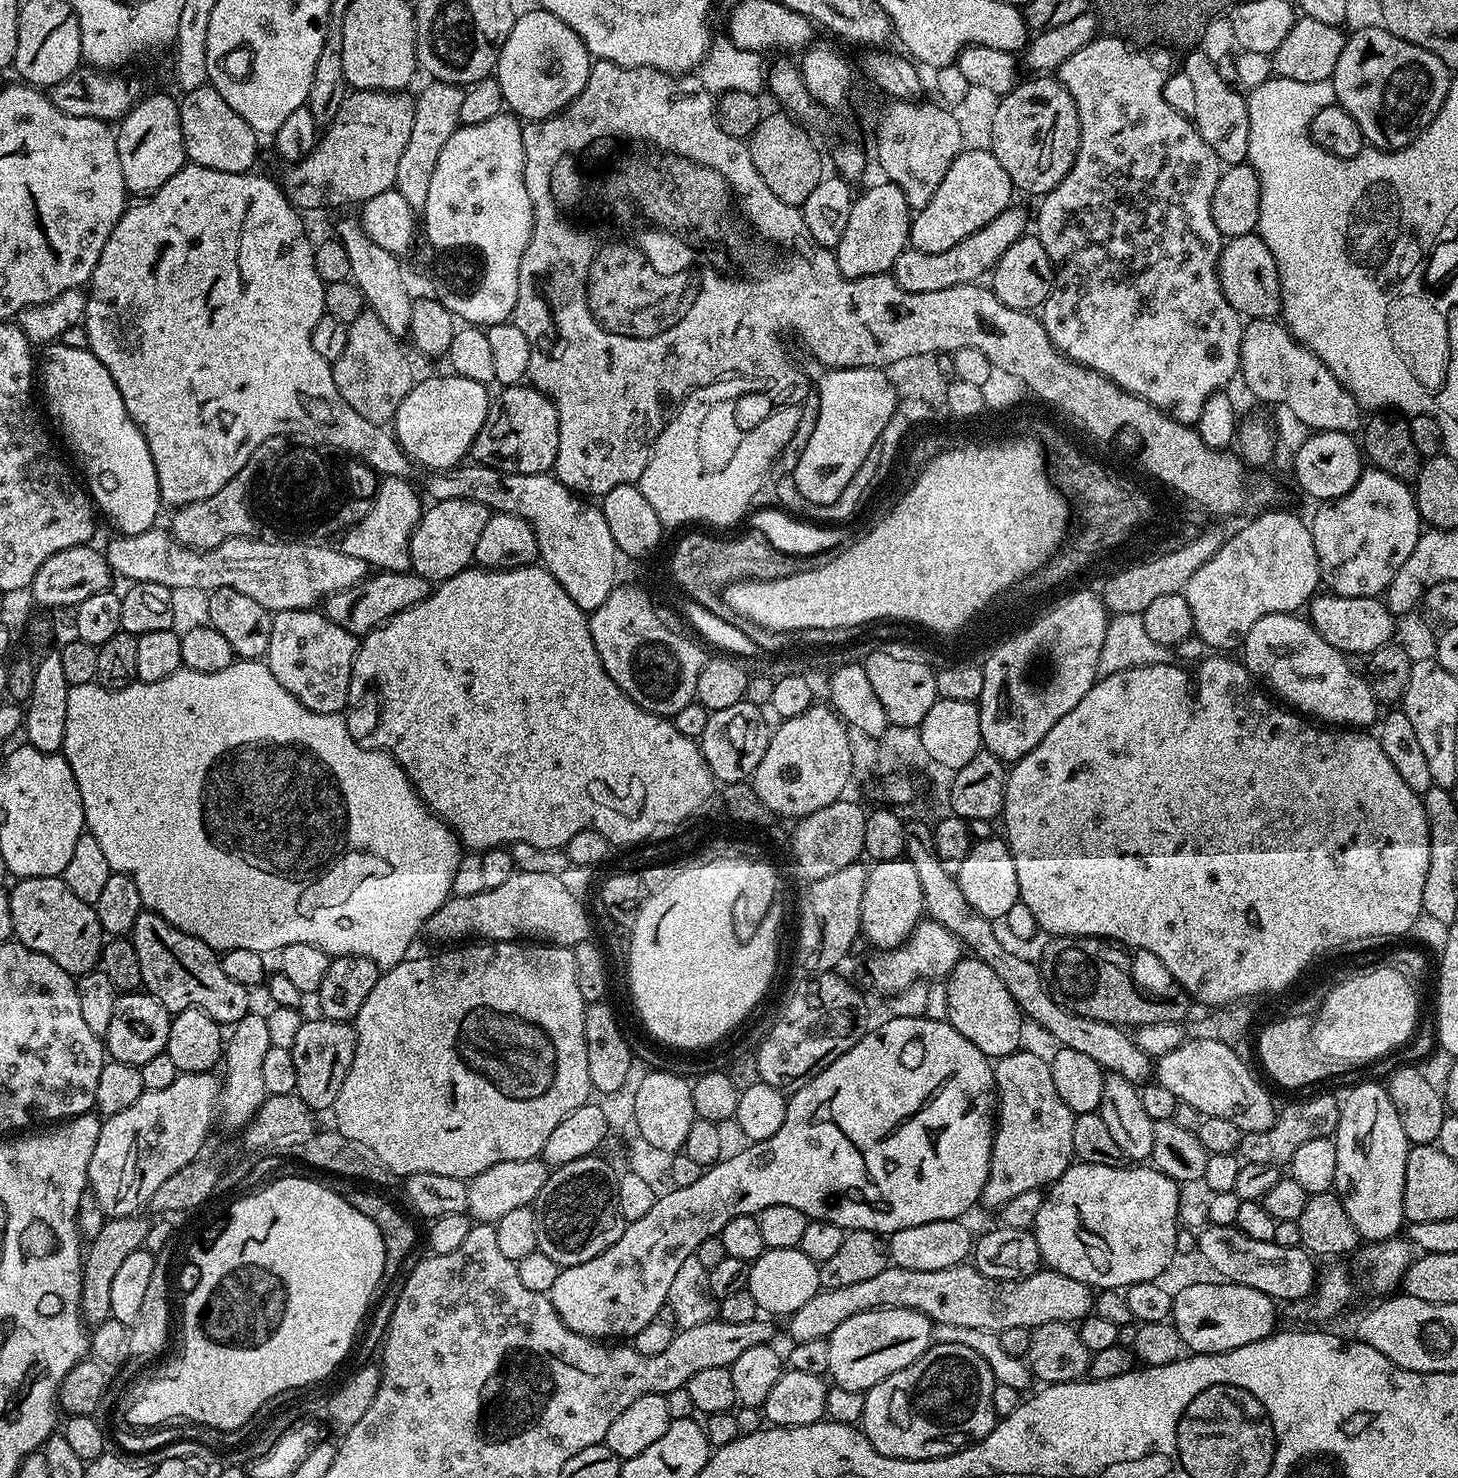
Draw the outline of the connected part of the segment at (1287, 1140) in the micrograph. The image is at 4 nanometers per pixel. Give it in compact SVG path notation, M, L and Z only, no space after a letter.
M1312 1096L1309 1100L1300 1100L1297 1104L1281 1107L1276 1120L1266 1130L1246 1132L1240 1143L1239 1159L1245 1164L1262 1162L1262 1166L1291 1165L1294 1153L1306 1142L1314 1142L1314 1138L1329 1138L1335 1133L1340 1117L1340 1100L1332 1096Z

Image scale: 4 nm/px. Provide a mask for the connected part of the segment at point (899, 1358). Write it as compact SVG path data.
M875 1308L859 1312L827 1337L830 1366L827 1375L837 1388L865 1393L878 1382L890 1378L898 1370L910 1366L924 1351L932 1347L932 1319L925 1312L909 1308Z

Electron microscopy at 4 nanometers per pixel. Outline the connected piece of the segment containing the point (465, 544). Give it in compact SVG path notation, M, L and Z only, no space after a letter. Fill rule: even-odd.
M445 498L429 505L421 511L420 525L414 530L408 549L412 559L411 571L439 582L454 578L454 574L463 572L475 561L475 547L486 527L490 510L484 504L459 498Z

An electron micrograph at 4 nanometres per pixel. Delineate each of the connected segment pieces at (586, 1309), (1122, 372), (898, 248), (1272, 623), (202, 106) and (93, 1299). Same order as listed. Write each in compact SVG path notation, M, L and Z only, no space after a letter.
M927 1016L920 1017L896 1017L887 1018L876 1029L865 1031L863 1038L857 1042L842 1058L830 1062L826 1070L822 1070L813 1076L811 1080L804 1081L804 1085L795 1089L787 1097L788 1109L786 1118L782 1126L778 1126L778 1134L774 1134L765 1140L757 1140L749 1143L748 1148L741 1152L736 1152L733 1156L725 1155L719 1162L705 1167L703 1174L698 1178L698 1182L691 1186L673 1187L672 1192L657 1195L654 1206L650 1206L650 1211L642 1218L631 1221L625 1227L622 1238L610 1246L598 1258L590 1258L590 1262L582 1262L578 1266L564 1268L558 1274L558 1282L554 1282L550 1293L550 1299L554 1310L566 1322L570 1330L574 1330L583 1336L593 1338L608 1338L604 1336L625 1336L631 1338L642 1330L651 1320L657 1319L663 1308L668 1303L670 1285L674 1283L674 1278L678 1270L682 1267L682 1262L686 1262L688 1256L694 1256L698 1246L706 1242L706 1238L719 1236L721 1230L730 1222L730 1218L739 1216L756 1216L766 1206L795 1206L797 1210L802 1210L809 1220L825 1220L834 1222L839 1228L845 1230L866 1230L867 1232L879 1232L881 1234L891 1234L898 1230L906 1230L906 1226L922 1226L926 1222L938 1222L939 1220L959 1220L967 1217L967 1212L975 1204L981 1203L980 1195L986 1186L986 1178L990 1170L990 1158L992 1157L992 1137L994 1135L994 1113L998 1108L996 1098L996 1074L994 1064L989 1057L974 1046L954 1026L947 1020L930 1020Z
M1100 34L1096 39L1091 40L1086 46L1082 46L1082 50L1078 50L1078 54L1070 54L1070 58L1066 58L1066 62L1062 62L1062 66L1058 70L1058 79L1060 85L1070 94L1070 98L1074 98L1074 106L1078 110L1078 122L1080 123L1080 149L1076 155L1074 166L1066 174L1066 178L1062 178L1062 182L1058 182L1058 186L1054 186L1054 190L1050 190L1039 201L1040 213L1034 216L1034 235L1040 239L1042 246L1046 246L1046 254L1050 254L1050 262L1054 269L1054 283L1052 285L1052 293L1048 295L1048 301L1042 306L1042 319L1044 321L1044 329L1050 338L1050 342L1064 356L1069 356L1074 362L1078 362L1082 366L1086 366L1090 370L1094 370L1098 374L1102 374L1107 380L1113 380L1120 388L1124 388L1128 392L1132 392L1135 396L1140 396L1146 402L1150 402L1158 410L1162 410L1164 415L1172 416L1178 422L1183 424L1195 425L1199 414L1202 413L1203 403L1215 392L1227 389L1228 383L1233 379L1237 379L1240 370L1240 346L1242 344L1242 334L1244 333L1245 321L1239 312L1234 310L1234 306L1230 306L1230 302L1226 302L1226 298L1220 289L1220 274L1218 265L1220 263L1220 249L1222 247L1222 237L1218 226L1214 222L1214 214L1212 213L1212 199L1214 198L1214 190L1220 181L1222 165L1220 159L1214 154L1214 150L1210 150L1210 146L1206 146L1206 142L1202 142L1202 134L1198 134L1198 130L1192 124L1191 119L1187 115L1184 116L1164 97L1164 87L1168 84L1168 75L1172 72L1172 56L1173 53L1163 46L1148 46L1141 50L1139 47L1133 46L1129 41L1121 38L1116 34Z
M881 182L866 189L861 196L859 193L852 202L850 222L846 222L846 231L834 250L838 270L848 280L891 273L898 254L909 247L912 218L906 194L896 184Z
M1286 612L1264 615L1250 628L1250 633L1241 645L1240 654L1250 676L1270 686L1285 705L1305 717L1324 724L1350 728L1366 728L1368 724L1377 721L1380 704L1374 698L1367 679L1361 673L1350 670L1350 666L1346 665L1345 653L1330 646L1305 617Z
M206 83L198 86L198 90L183 93L179 97L178 103L180 106L180 121L182 122L184 154L191 163L206 166L210 170L222 170L230 174L251 173L255 169L252 167L255 166L256 155L260 152L261 137L249 126L246 118L242 118L242 114L230 110L230 105L226 103L226 98L222 98L222 94L218 94L218 90L214 90L211 84Z
M143 1215L117 1216L105 1219L98 1238L94 1238L87 1245L83 1253L84 1272L82 1273L82 1298L80 1311L85 1325L95 1326L111 1317L110 1289L114 1283L114 1274L122 1266L129 1254L141 1251L145 1247L144 1239L147 1236L149 1221L143 1220Z

